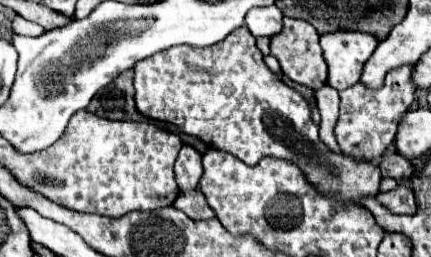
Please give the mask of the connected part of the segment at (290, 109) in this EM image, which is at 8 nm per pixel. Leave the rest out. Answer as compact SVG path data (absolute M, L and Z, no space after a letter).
M246 26L208 48L174 46L156 52L140 60L134 72L136 106L146 118L170 122L180 132L204 140L210 148L230 152L250 166L262 156L286 158L298 164L316 188L340 202L358 204L362 196L378 194L380 168L366 160L356 162L326 152L318 140L318 126L312 122L310 102L272 74Z

